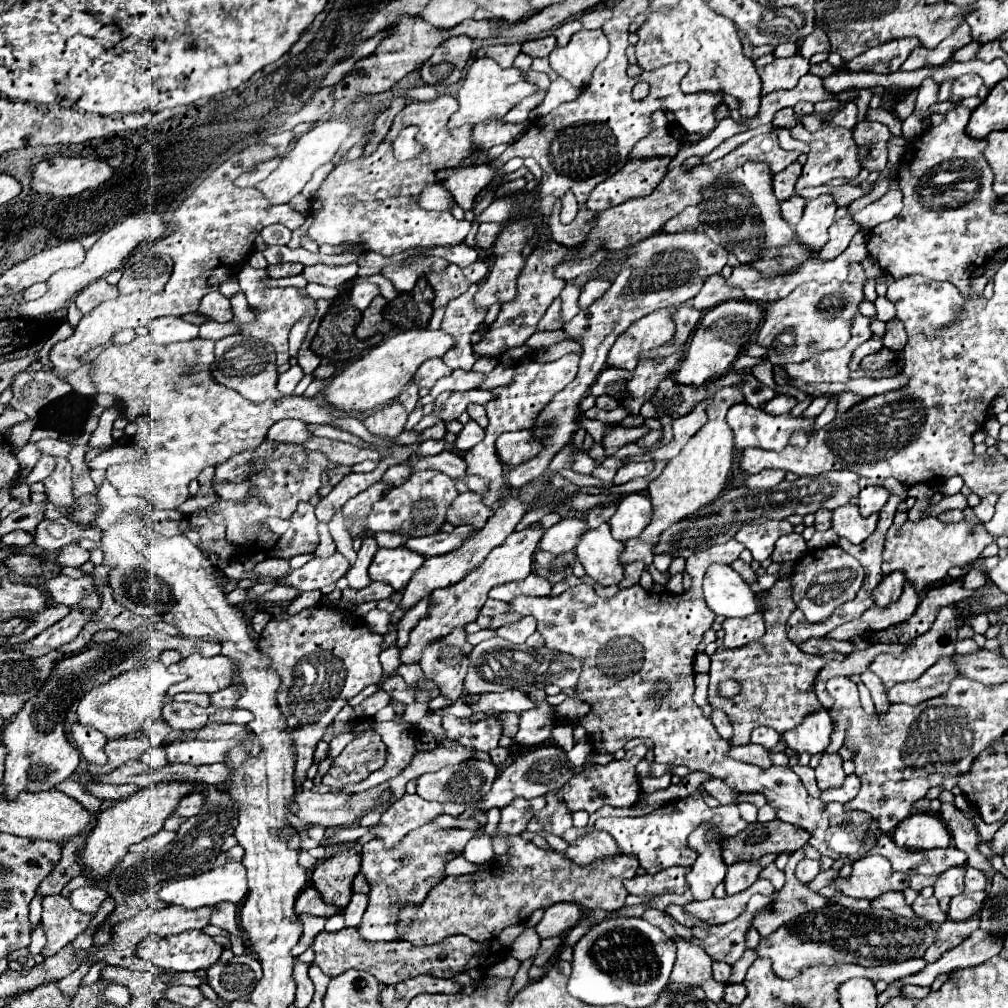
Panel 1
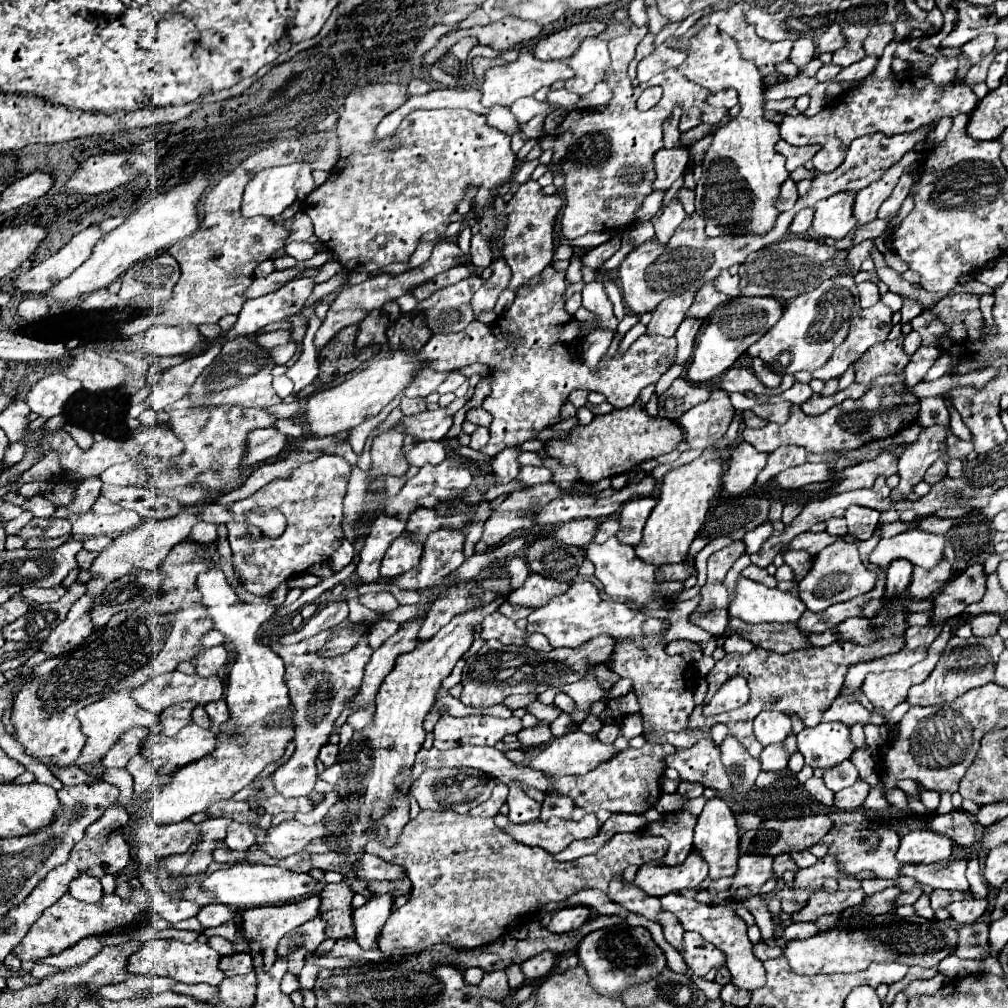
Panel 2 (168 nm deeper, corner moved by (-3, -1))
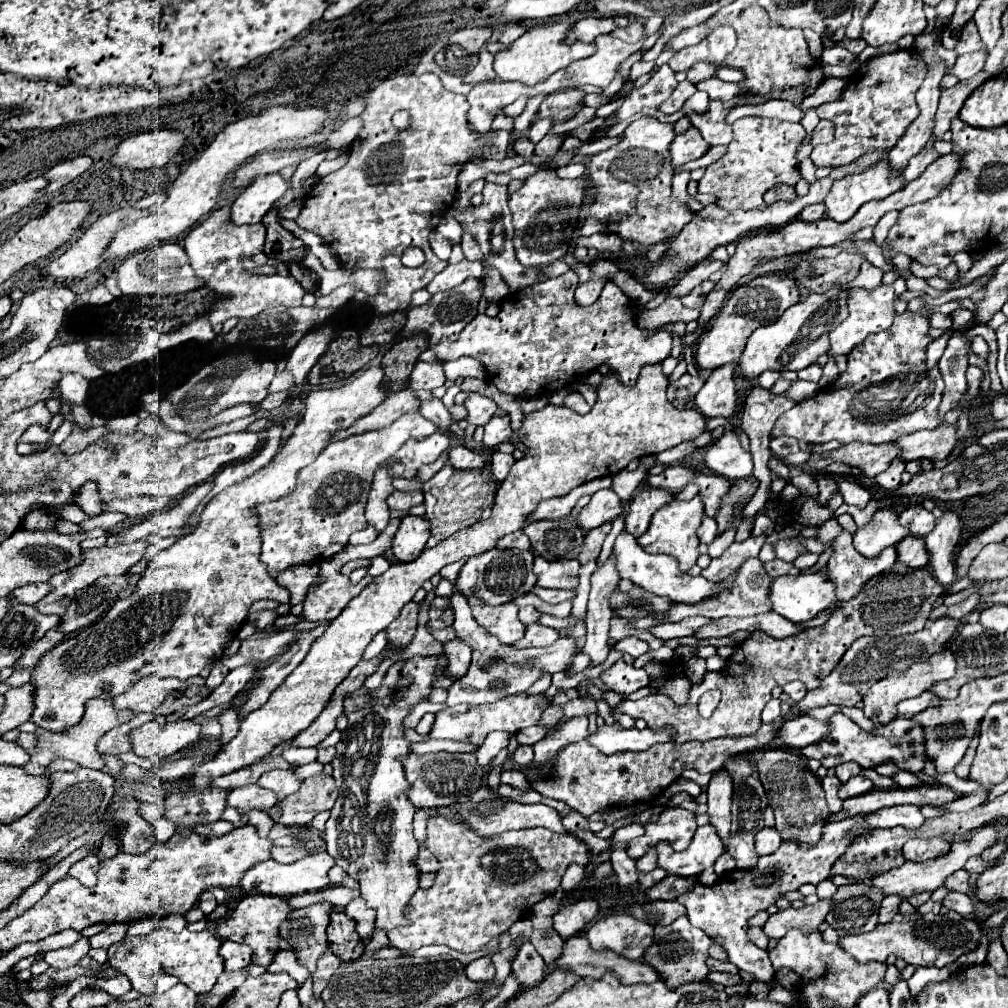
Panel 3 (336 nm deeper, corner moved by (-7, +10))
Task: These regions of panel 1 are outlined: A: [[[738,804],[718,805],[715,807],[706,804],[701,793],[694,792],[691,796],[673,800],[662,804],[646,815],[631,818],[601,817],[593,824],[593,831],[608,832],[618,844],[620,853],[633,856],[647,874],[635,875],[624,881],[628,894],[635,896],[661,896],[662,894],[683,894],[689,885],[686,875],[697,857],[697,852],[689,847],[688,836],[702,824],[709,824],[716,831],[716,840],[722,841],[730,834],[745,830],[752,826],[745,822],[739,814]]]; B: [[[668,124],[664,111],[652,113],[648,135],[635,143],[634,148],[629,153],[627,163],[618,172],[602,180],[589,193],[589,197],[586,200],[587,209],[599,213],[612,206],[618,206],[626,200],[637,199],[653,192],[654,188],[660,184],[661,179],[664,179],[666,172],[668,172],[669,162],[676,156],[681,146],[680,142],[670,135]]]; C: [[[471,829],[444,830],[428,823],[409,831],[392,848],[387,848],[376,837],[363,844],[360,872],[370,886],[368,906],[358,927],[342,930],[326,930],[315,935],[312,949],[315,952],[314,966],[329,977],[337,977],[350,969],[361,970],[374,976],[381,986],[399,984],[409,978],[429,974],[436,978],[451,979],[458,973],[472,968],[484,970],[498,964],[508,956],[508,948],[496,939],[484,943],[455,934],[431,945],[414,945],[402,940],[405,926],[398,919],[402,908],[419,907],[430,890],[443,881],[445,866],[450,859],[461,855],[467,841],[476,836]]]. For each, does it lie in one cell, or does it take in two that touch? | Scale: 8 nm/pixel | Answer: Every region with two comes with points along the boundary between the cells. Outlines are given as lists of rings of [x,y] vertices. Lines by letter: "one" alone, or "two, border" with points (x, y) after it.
A: two, border (689, 867), (673, 865), (654, 873), (647, 873)
B: two, border (671, 159), (668, 156), (658, 156), (628, 160)
C: two, border (358, 927), (357, 931), (364, 939), (401, 939)

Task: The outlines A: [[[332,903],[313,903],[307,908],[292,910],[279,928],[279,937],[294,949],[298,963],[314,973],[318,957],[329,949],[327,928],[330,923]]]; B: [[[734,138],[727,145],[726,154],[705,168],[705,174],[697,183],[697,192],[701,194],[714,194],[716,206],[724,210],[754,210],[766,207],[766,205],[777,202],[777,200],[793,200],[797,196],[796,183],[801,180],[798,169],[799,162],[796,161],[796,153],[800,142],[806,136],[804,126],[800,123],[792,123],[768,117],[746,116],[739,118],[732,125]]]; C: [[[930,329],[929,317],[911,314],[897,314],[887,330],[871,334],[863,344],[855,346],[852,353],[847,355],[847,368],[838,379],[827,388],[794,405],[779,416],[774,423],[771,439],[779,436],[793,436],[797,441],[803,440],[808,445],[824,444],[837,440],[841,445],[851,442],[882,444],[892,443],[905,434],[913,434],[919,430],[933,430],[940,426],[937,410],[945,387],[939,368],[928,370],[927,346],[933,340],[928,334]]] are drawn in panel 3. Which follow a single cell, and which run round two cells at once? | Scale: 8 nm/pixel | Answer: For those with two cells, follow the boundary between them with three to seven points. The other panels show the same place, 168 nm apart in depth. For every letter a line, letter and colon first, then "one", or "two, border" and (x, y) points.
A: one
B: two, border (794, 186), (788, 183), (778, 183), (772, 186), (764, 194), (763, 199), (766, 204)
C: one

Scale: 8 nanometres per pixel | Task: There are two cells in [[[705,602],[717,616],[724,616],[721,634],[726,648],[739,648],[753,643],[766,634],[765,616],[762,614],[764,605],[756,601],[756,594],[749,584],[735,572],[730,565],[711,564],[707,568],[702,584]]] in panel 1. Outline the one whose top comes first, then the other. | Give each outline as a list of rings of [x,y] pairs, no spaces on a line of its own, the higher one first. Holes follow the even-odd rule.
[[[709,565],[702,586],[705,602],[717,616],[724,616],[725,619],[745,619],[755,612],[764,611],[764,605],[756,601],[756,594],[749,588],[749,584],[730,565]]]
[[[762,611],[753,613],[745,619],[725,619],[721,634],[726,648],[739,648],[753,643],[766,634],[765,616]]]

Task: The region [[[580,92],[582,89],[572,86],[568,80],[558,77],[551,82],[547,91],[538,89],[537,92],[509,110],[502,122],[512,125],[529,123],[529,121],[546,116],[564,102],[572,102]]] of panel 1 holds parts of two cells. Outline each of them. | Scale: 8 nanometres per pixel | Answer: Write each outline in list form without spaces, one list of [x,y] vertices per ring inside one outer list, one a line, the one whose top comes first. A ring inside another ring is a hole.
[[[558,77],[551,82],[551,86],[546,91],[545,99],[539,103],[537,108],[529,113],[530,121],[546,116],[564,102],[572,102],[572,100],[579,96],[580,92],[582,92],[582,89],[572,86],[568,80]]]
[[[538,89],[537,92],[523,99],[523,101],[517,104],[517,106],[514,106],[512,110],[509,110],[502,119],[502,122],[512,125],[529,123],[529,113],[539,106],[539,103],[545,99],[545,95],[545,90]]]

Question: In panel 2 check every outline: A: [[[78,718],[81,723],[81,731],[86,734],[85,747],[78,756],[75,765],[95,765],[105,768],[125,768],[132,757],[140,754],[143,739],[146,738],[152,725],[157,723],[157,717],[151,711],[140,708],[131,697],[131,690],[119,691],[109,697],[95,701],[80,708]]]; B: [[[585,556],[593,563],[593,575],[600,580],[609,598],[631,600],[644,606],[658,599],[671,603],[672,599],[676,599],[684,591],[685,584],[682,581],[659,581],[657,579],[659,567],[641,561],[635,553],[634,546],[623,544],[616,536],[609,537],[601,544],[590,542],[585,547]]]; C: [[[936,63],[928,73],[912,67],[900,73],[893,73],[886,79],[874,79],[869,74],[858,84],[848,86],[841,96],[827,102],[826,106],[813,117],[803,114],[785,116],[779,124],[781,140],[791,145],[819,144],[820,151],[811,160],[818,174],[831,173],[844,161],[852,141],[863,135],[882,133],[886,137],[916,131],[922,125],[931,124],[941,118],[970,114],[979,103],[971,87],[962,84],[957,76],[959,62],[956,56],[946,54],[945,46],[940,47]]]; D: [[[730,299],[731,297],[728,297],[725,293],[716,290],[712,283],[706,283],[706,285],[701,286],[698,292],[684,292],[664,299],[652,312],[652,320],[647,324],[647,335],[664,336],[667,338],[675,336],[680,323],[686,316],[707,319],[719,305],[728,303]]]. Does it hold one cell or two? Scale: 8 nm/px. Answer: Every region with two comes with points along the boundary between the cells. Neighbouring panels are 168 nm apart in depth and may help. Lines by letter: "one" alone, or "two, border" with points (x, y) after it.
A: two, border (149, 731), (146, 727), (135, 726), (124, 732), (103, 755), (100, 764)
B: one
C: two, border (928, 73), (928, 77), (938, 86), (957, 79)
D: two, border (695, 292), (693, 300), (685, 312), (687, 315)

